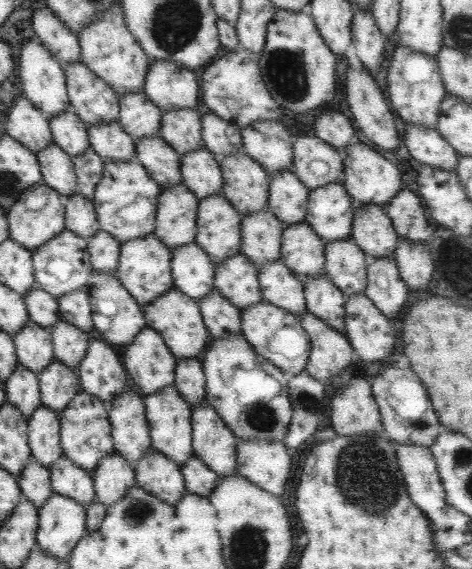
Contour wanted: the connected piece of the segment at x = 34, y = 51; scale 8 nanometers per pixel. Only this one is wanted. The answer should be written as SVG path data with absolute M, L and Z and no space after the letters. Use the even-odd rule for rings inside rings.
M34 39L24 41L18 56L18 77L22 87L22 96L26 98L38 111L47 116L47 119L69 108L67 93L65 90L65 77L63 69L52 57L48 48Z

